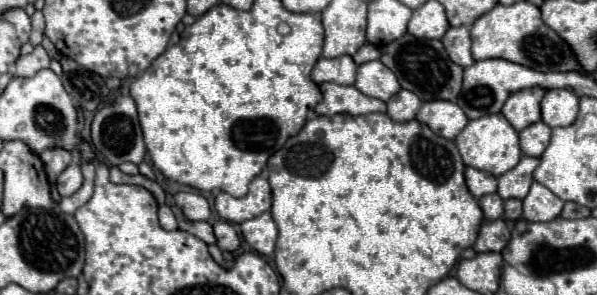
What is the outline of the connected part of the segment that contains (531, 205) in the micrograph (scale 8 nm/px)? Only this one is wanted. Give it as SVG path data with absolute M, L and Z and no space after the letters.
M534 182L524 198L524 218L530 222L550 222L560 216L564 202L554 196L546 186Z

